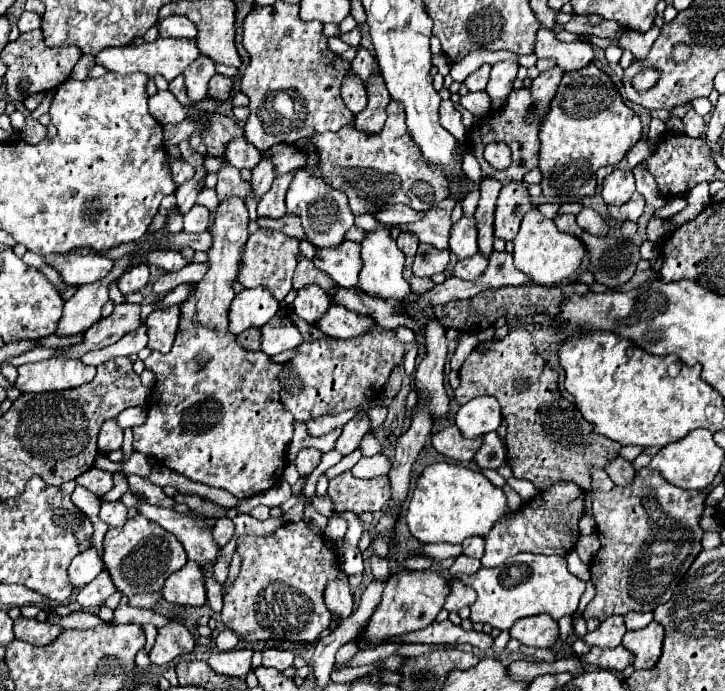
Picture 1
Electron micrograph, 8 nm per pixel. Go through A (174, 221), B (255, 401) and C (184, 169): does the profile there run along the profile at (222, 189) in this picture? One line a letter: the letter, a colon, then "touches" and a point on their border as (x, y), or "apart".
A: apart
B: touches (232, 197)
C: apart

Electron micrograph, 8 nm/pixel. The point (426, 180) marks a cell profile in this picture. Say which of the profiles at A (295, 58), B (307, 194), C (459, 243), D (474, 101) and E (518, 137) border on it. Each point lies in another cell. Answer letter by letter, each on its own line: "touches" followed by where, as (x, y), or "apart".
A: touches (331, 131)
B: touches (337, 189)
C: apart
D: apart
E: apart

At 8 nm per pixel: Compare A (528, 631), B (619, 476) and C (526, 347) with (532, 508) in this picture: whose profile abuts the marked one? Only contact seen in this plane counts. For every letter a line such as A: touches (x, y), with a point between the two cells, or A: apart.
A: apart
B: apart
C: touches (564, 482)

